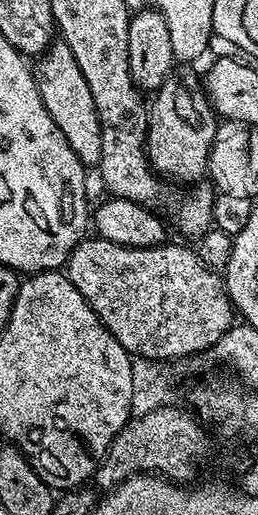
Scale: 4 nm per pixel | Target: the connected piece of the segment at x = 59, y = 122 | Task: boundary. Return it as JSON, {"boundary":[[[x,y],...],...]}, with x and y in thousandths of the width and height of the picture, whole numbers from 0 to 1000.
{"boundary":[[[244,82],[190,85],[171,107],[136,118],[132,146],[147,183],[194,229],[209,229],[209,245],[225,245],[256,276],[271,276],[271,291],[287,291],[329,322],[384,320],[395,307],[395,252],[380,214],[364,206],[364,183],[349,183],[349,167],[333,167],[333,151],[318,151],[318,136],[287,105],[271,105],[271,89]]]}

